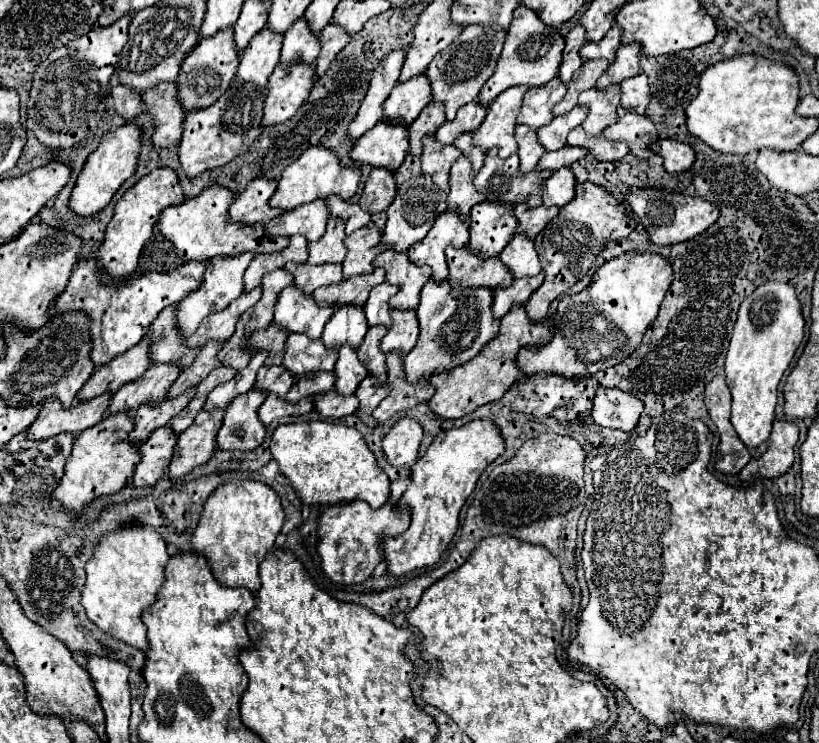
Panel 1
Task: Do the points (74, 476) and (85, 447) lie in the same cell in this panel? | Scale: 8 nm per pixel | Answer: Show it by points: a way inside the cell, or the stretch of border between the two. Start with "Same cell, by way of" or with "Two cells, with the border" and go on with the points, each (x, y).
Same cell, by way of (94, 454)

